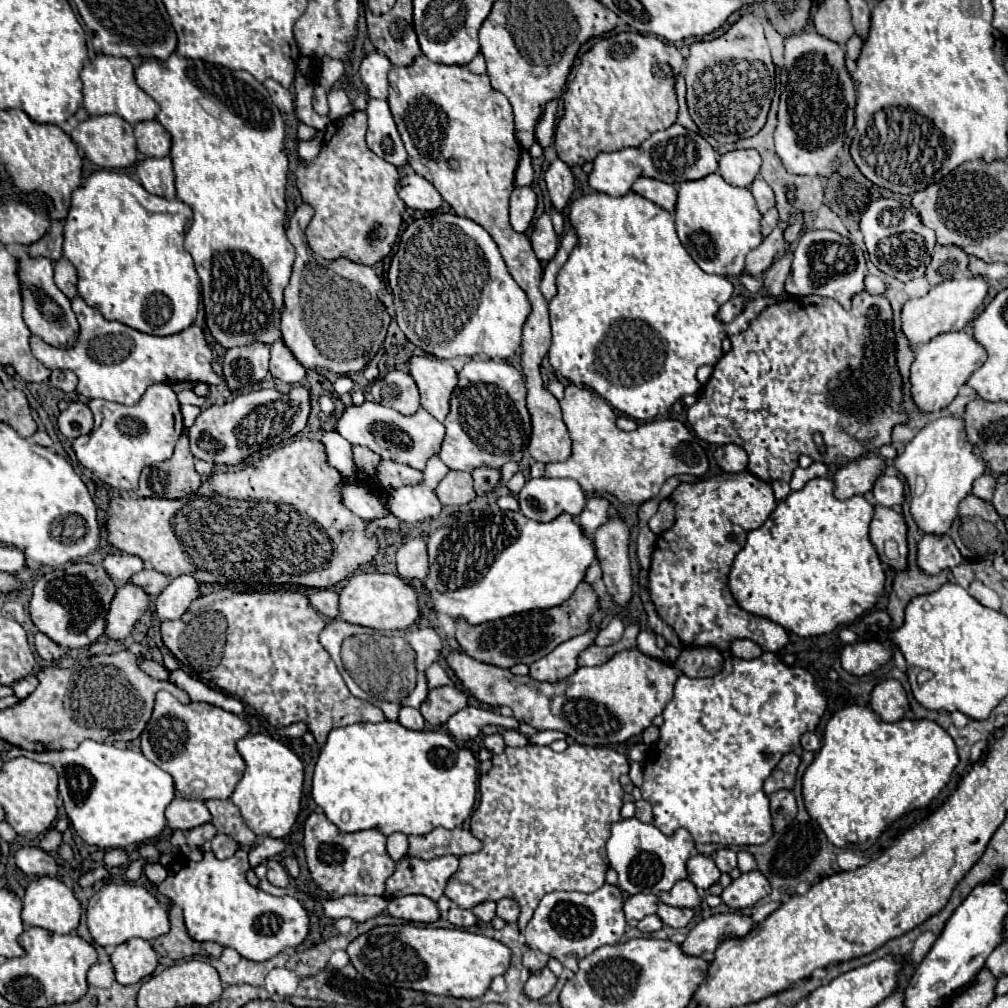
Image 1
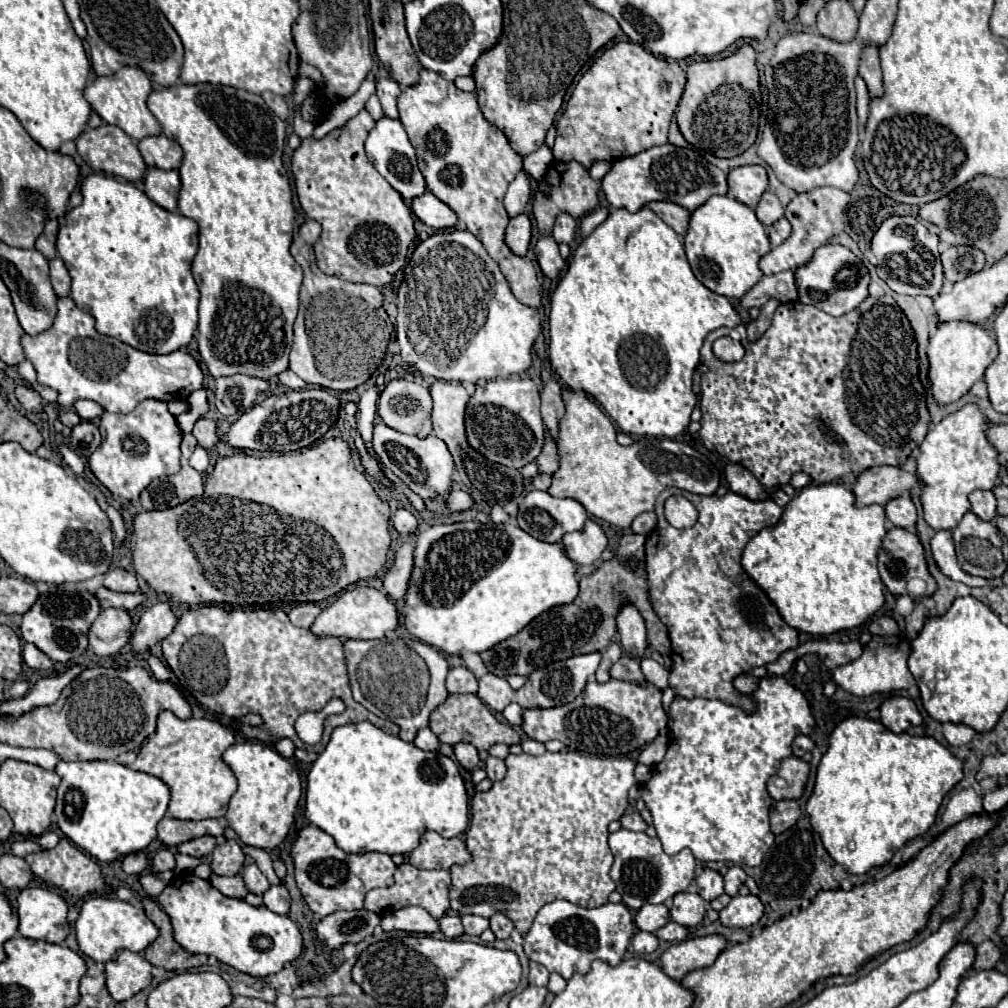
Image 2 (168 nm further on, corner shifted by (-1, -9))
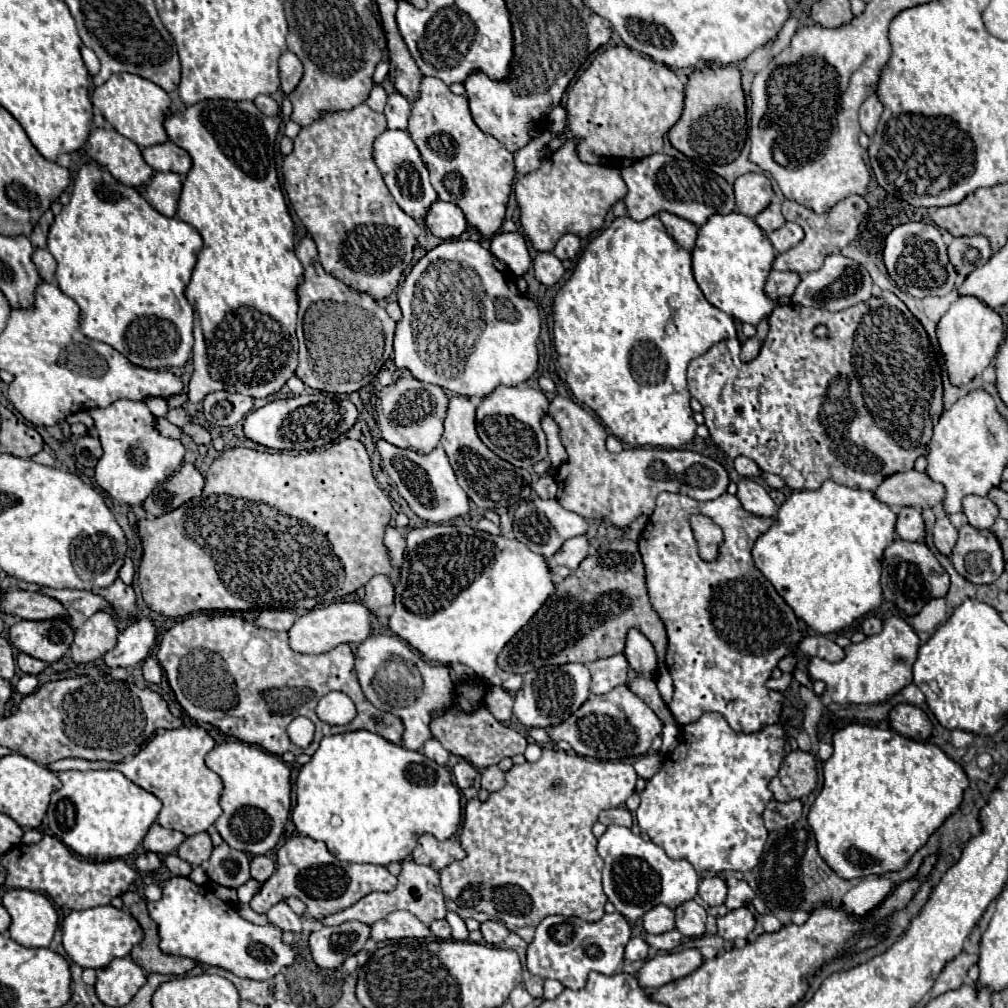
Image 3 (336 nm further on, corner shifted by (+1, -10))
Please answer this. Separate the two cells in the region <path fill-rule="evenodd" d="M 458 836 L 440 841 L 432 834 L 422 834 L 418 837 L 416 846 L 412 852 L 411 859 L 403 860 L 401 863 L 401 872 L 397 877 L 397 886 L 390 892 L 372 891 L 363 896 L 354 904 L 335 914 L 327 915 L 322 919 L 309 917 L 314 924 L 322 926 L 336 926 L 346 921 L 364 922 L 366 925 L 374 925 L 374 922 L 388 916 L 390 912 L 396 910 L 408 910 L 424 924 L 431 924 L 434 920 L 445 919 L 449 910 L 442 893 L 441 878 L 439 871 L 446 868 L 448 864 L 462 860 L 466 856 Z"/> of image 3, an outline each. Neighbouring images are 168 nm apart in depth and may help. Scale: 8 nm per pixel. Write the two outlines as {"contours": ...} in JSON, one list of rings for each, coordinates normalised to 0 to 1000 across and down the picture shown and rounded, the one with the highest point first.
{"contours":[[[[421,826],[415,830],[408,852],[413,857],[427,859],[427,861],[437,864],[444,857],[458,853],[462,848],[454,829],[437,834],[429,827]]],[[[410,852],[400,853],[398,856],[398,865],[394,870],[394,879],[387,885],[369,884],[367,887],[360,889],[351,897],[341,903],[337,903],[332,907],[324,908],[319,912],[307,910],[312,917],[319,917],[319,919],[333,919],[343,914],[361,915],[363,918],[371,918],[371,915],[385,909],[387,905],[393,903],[405,903],[412,910],[417,912],[421,917],[428,917],[431,913],[441,912],[445,903],[438,886],[438,871],[436,864],[413,857]]]]}

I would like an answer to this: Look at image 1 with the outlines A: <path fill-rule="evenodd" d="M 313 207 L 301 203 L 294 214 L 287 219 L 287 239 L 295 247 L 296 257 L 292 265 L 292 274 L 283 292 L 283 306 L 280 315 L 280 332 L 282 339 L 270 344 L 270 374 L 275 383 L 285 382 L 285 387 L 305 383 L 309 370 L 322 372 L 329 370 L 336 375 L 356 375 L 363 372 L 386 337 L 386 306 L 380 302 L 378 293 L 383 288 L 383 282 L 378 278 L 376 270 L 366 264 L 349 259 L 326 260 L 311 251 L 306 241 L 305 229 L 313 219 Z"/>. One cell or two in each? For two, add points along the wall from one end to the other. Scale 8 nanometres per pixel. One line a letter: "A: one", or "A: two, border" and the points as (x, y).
A: two, border (282, 338), (284, 345), (308, 370)

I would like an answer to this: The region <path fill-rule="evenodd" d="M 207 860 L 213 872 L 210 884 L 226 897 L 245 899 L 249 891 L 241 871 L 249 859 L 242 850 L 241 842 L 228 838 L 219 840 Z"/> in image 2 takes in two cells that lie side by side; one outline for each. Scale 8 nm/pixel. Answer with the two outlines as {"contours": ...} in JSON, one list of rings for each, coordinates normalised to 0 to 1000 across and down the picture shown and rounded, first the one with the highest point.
{"contours":[[[[226,831],[215,835],[214,841],[205,853],[211,867],[219,870],[236,868],[247,854],[240,843],[239,835]]],[[[236,866],[232,870],[219,870],[210,867],[208,870],[208,877],[216,882],[220,888],[232,892],[243,892],[245,886],[244,878],[241,874],[240,866]]]]}

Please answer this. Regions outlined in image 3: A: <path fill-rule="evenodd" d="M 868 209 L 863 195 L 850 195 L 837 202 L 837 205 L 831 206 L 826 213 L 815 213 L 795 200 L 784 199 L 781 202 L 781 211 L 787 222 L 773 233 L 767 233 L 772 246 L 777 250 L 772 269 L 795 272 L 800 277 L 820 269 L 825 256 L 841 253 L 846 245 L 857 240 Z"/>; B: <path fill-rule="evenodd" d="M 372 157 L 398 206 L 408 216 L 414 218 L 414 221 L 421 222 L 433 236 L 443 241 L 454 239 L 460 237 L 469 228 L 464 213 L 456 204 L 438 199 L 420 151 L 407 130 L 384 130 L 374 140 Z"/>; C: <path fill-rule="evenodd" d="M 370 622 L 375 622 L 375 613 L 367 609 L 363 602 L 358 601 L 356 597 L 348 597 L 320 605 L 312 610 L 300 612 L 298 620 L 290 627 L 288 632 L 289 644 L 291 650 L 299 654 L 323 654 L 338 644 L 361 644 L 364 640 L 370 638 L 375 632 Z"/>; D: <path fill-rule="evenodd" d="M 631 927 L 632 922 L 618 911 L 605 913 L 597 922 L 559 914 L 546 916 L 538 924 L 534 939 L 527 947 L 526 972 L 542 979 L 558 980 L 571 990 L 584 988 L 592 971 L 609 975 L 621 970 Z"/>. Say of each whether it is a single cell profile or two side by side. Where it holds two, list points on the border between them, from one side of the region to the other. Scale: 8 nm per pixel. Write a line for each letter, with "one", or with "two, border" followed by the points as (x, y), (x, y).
A: two, border (787, 221), (794, 221), (803, 231), (803, 237), (796, 244), (777, 253)
B: two, border (437, 198), (425, 211), (422, 222)
C: one
D: one

